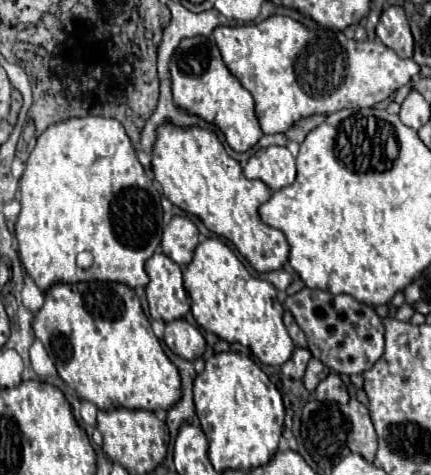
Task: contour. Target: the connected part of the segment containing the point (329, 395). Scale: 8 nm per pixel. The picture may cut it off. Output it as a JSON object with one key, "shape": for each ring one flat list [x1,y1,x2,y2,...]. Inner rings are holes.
{"shape":[[331,372,315,390,315,398,317,400,323,400,323,402,339,402,339,404,345,404,347,400,350,400,349,392,347,392,347,386,345,382,341,380,339,374]]}

